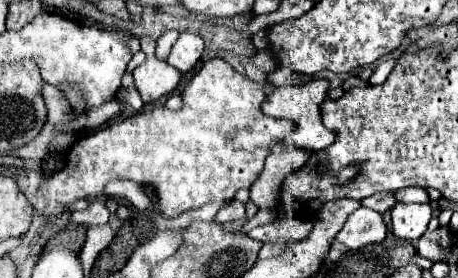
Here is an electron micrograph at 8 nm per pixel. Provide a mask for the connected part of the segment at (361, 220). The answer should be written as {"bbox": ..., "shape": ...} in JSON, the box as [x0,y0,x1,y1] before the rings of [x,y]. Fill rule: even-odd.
{"bbox":[335,208,387,250],"shape":[[[359,208],[347,218],[335,240],[345,244],[349,250],[361,250],[367,244],[383,242],[385,234],[387,226],[383,222],[383,216],[371,208]]]}

